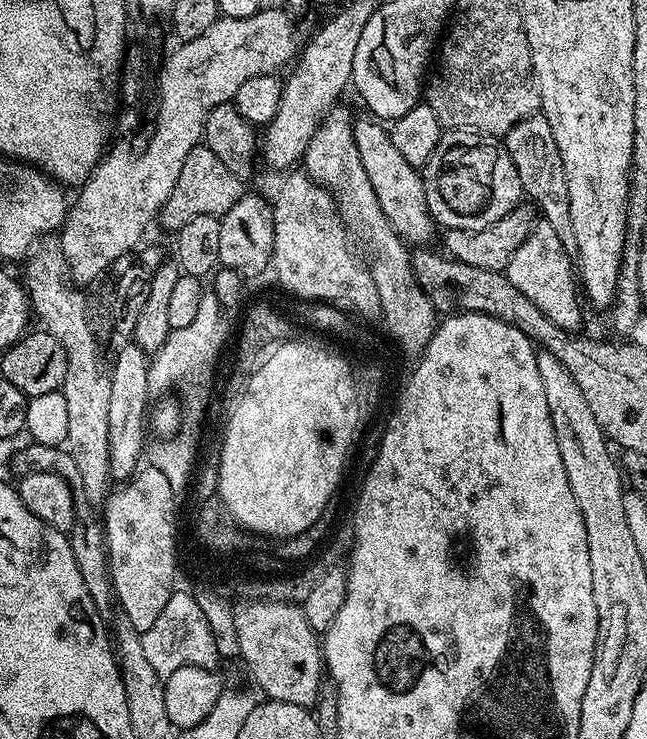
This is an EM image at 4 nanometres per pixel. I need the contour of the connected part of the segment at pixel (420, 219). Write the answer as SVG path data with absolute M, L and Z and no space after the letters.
M375 118L356 120L352 125L354 138L358 146L358 154L362 156L362 167L366 169L366 178L370 178L370 186L374 186L374 194L378 194L378 206L382 206L382 214L394 226L394 230L405 242L412 246L424 246L432 236L434 221L428 212L428 203L424 193L423 175L394 146L392 133L381 121Z

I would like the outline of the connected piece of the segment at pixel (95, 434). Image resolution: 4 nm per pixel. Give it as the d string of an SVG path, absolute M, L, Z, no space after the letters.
M59 235L41 236L33 244L24 266L22 280L26 285L31 311L35 319L36 316L40 319L39 327L54 334L54 338L62 342L62 350L66 350L66 378L62 389L66 398L66 451L70 458L74 458L78 478L82 478L86 502L100 506L108 499L110 485L113 483L109 439L111 382L109 369L106 364L104 368L104 360L100 357L100 344L92 333L88 300L80 293L83 291L77 287L68 272L68 263L62 254Z

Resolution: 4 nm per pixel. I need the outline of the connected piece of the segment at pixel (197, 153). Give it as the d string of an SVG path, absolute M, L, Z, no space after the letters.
M197 146L190 150L190 154L186 154L186 162L182 162L182 174L178 174L178 182L170 198L166 198L166 202L160 207L158 224L169 228L169 233L175 234L182 226L186 226L186 222L190 222L190 218L222 217L226 210L230 210L230 206L234 206L246 195L244 184L245 181L231 173L212 150L205 146Z

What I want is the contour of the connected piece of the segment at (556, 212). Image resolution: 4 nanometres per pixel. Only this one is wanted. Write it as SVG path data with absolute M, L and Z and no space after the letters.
M542 114L528 116L503 136L502 143L514 162L514 170L518 170L523 195L527 199L529 196L540 207L540 212L544 215L541 216L543 223L554 229L554 234L558 234L565 250L570 254L575 253L574 222L570 222L570 190L566 190L562 154L558 154L550 122L546 122Z

